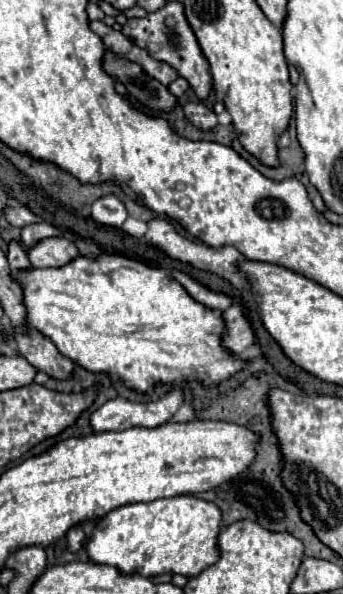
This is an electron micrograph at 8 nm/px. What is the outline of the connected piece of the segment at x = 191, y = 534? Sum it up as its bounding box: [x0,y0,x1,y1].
[87,495,221,577]

